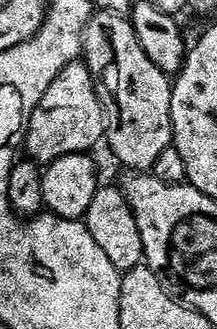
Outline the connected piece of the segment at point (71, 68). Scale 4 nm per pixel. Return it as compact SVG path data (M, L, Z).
M83 61L67 63L38 105L33 107L22 139L31 162L47 165L67 155L82 155L91 152L91 147L105 138L106 107L98 83L92 80L93 68L89 64L88 67Z

